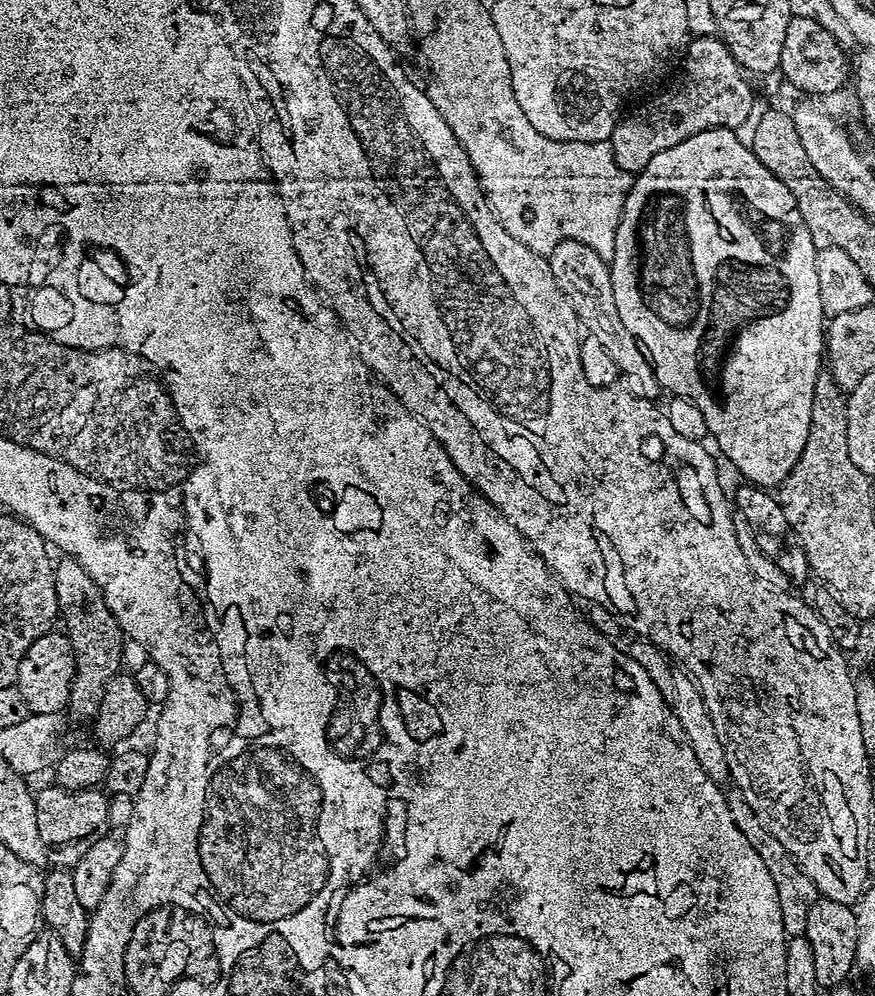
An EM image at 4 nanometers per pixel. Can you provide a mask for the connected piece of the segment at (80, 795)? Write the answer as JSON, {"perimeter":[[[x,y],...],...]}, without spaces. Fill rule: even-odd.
{"perimeter":[[[59,786],[44,788],[35,793],[38,830],[47,842],[51,855],[56,856],[61,865],[75,866],[98,838],[109,835],[109,797],[99,787],[79,788],[71,792]],[[101,792],[101,793],[100,793]],[[104,796],[105,797],[104,797]]]}

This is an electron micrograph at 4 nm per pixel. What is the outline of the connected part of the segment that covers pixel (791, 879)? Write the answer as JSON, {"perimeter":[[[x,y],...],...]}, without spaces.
{"perimeter":[[[739,786],[729,787],[725,796],[731,814],[734,816],[734,822],[738,825],[738,830],[746,835],[746,840],[758,850],[760,856],[769,861],[768,869],[771,870],[771,877],[774,878],[775,885],[778,887],[785,935],[790,938],[805,935],[807,933],[809,910],[814,902],[820,898],[817,887],[810,881],[809,876],[802,871],[796,860],[786,852],[782,844],[768,832],[759,813],[746,802],[743,788]]]}

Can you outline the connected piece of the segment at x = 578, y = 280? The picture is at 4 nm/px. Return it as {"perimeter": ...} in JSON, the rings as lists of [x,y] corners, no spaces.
{"perimeter":[[[566,239],[550,252],[554,255],[554,260],[548,260],[550,264],[554,264],[554,270],[562,276],[566,276],[572,284],[574,293],[582,298],[582,316],[589,335],[606,350],[607,354],[612,358],[613,362],[622,370],[624,370],[636,382],[637,391],[644,399],[657,399],[658,394],[661,395],[662,389],[655,368],[653,368],[647,353],[640,343],[622,324],[622,320],[618,315],[617,306],[614,299],[614,290],[612,282],[612,272],[609,263],[594,249],[588,247],[580,240]]]}

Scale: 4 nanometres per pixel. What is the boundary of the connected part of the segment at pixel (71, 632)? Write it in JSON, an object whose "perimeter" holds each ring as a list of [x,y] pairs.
{"perimeter":[[[60,558],[55,561],[56,593],[60,607],[59,619],[69,642],[72,643],[76,659],[76,674],[72,679],[72,689],[66,709],[67,715],[76,720],[91,721],[106,698],[106,688],[110,680],[121,675],[120,663],[124,660],[126,637],[114,614],[106,606],[102,590],[90,578],[75,558]]]}

